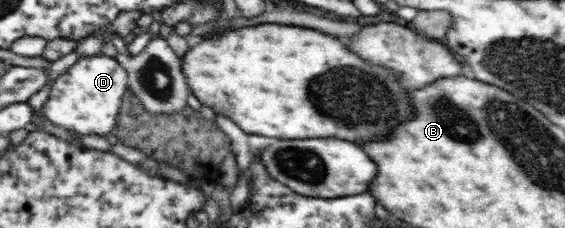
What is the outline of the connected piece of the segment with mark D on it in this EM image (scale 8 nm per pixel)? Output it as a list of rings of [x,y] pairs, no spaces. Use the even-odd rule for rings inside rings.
[[[103,53],[80,57],[54,81],[49,98],[43,106],[44,115],[55,125],[67,130],[75,130],[83,135],[107,137],[116,126],[122,97],[127,88],[127,70],[115,58]]]

